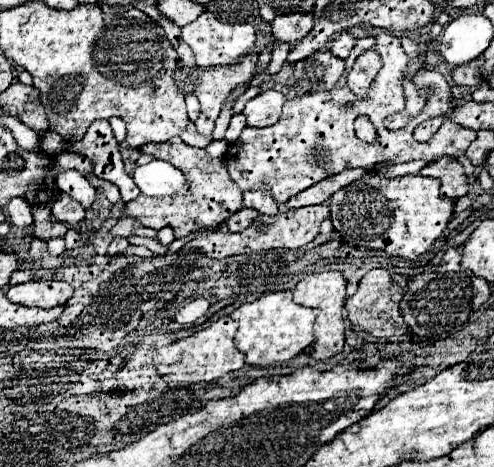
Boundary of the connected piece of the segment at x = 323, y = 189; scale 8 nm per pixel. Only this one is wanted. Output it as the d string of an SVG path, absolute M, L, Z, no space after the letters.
M364 168L344 170L344 172L336 174L336 176L330 176L330 178L322 180L322 182L318 182L318 184L314 184L314 186L310 186L310 188L306 188L302 194L292 196L292 198L286 202L286 206L288 206L288 208L300 208L300 206L322 204L322 202L330 200L334 192L338 192L340 188L348 186L352 180L358 180L358 178L366 176L366 174L368 174L368 170L364 170Z

